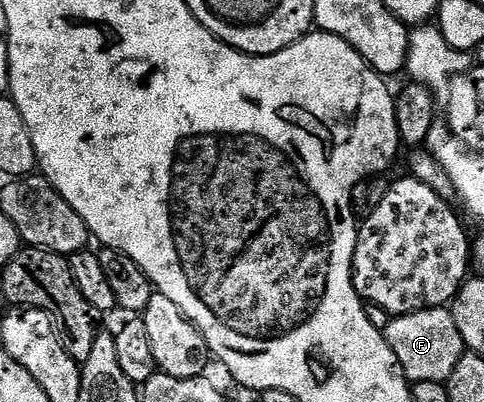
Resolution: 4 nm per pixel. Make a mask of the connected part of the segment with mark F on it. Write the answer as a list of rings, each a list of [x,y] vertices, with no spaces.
[[[437,307],[435,309],[419,309],[417,313],[402,313],[391,318],[387,326],[383,326],[384,338],[388,341],[390,351],[394,351],[396,361],[402,367],[404,378],[410,383],[447,383],[454,367],[458,367],[458,359],[466,351],[462,335],[458,331],[458,323],[454,323],[452,310],[448,307]]]

